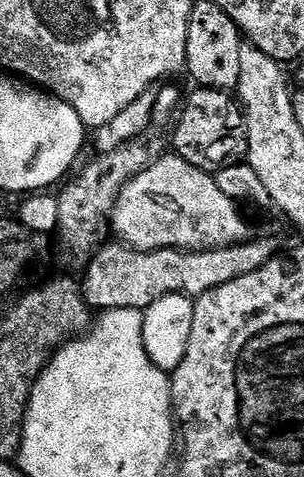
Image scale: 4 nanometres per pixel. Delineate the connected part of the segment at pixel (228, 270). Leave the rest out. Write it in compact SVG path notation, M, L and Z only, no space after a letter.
M268 238L259 241L247 239L241 245L229 245L223 249L199 249L187 251L184 249L153 249L145 253L142 249L131 249L121 243L103 244L86 266L80 277L80 292L87 305L94 311L107 309L140 309L145 311L156 299L164 299L164 295L182 293L191 299L196 299L224 283L232 283L232 279L240 279L240 275L252 275L252 271L262 269L276 256L276 249Z

